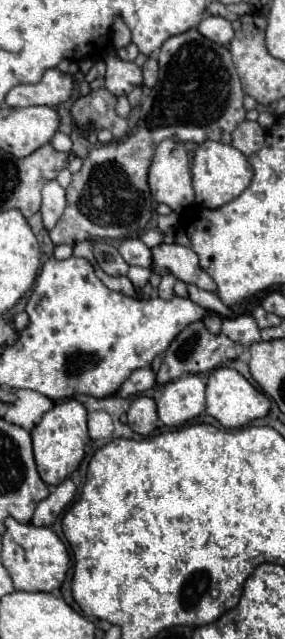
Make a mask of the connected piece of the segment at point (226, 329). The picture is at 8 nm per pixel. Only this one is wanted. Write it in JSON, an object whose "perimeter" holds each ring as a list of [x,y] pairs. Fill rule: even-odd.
{"perimeter":[[[242,314],[238,318],[224,318],[222,332],[230,340],[240,342],[244,346],[250,346],[252,342],[261,341],[260,328],[258,328],[256,320],[252,318],[252,314]]]}

